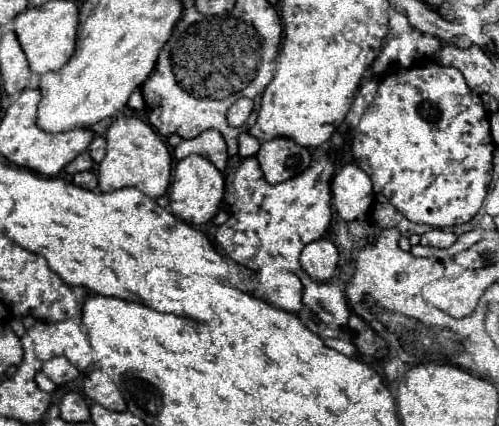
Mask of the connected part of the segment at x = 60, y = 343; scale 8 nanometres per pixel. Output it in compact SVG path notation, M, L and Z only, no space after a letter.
M77 320L47 324L43 332L33 334L33 344L37 358L43 362L63 354L79 370L85 370L93 364L93 348L89 344L87 328L81 322L77 324Z

